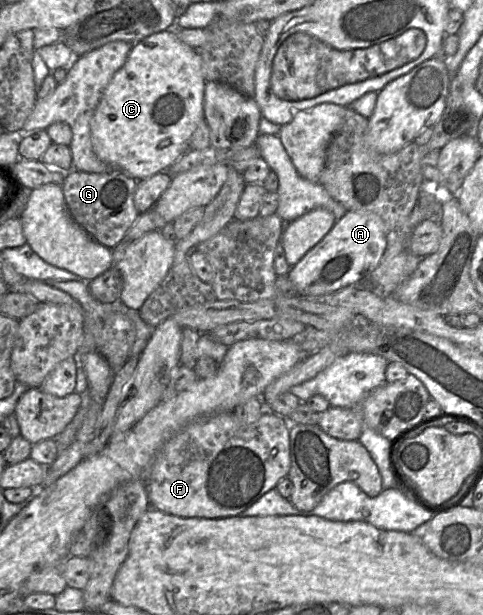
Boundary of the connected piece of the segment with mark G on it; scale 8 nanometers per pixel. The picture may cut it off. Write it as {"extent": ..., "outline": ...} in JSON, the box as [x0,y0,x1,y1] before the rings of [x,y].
{"extent":[62,170,139,249],"outline":[[[70,170],[66,173],[62,190],[70,216],[95,241],[113,249],[139,217],[134,204],[137,180],[122,171],[89,173]]]}

